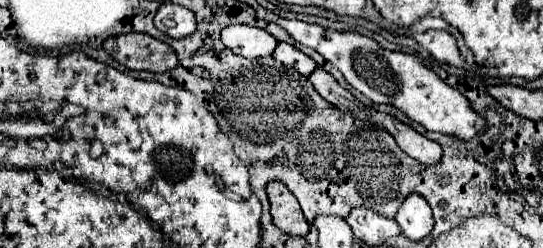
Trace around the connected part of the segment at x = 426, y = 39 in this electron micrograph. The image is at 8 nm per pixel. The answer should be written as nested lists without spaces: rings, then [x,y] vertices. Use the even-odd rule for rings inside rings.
[[[426,31],[412,33],[412,37],[438,61],[444,61],[454,67],[462,67],[464,59],[456,47],[456,37],[448,31]]]

